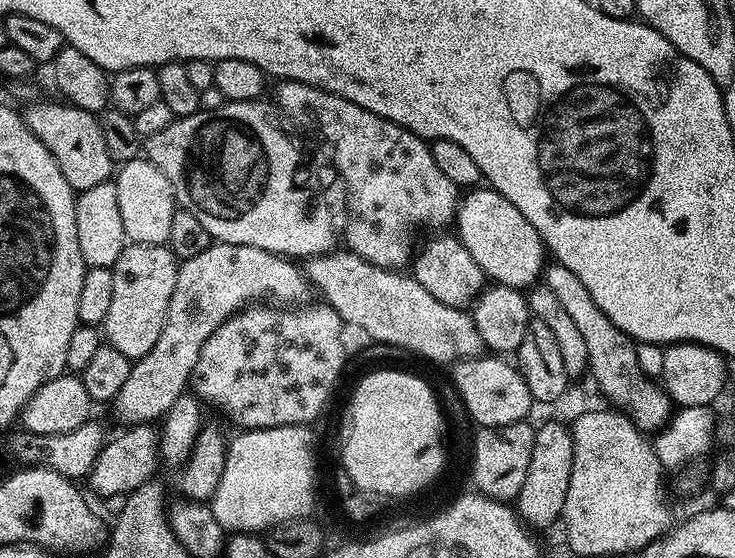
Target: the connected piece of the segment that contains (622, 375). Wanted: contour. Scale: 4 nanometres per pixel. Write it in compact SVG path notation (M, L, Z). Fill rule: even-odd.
M552 262L545 267L544 283L558 297L558 302L568 311L570 318L577 323L577 329L581 331L582 338L586 341L586 350L590 376L593 376L595 387L608 399L609 403L629 416L636 427L643 432L656 432L663 428L671 419L672 403L663 387L656 383L651 377L645 375L638 362L637 345L620 327L614 325L598 308L594 298L590 297L590 292L586 286L579 281L578 276L566 266Z

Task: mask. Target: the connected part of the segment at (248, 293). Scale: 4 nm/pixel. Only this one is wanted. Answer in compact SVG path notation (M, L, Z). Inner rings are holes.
M213 242L200 254L194 254L194 258L180 260L176 270L174 294L170 294L170 306L166 310L166 322L162 322L162 334L158 334L158 342L154 342L150 354L133 363L122 390L118 390L114 401L117 418L125 420L123 423L131 426L147 424L164 417L174 406L174 401L189 387L192 371L206 338L210 338L210 334L214 334L214 330L218 330L218 326L222 326L226 318L257 302L299 306L309 299L308 291L310 292L308 278L299 263L287 256L277 256L275 252L258 250L258 246Z

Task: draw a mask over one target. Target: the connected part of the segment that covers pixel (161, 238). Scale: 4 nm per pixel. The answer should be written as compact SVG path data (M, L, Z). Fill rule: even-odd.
M147 158L123 161L114 176L118 190L118 210L122 214L122 230L134 244L167 245L170 225L178 210L176 196L172 193L170 178L151 164Z

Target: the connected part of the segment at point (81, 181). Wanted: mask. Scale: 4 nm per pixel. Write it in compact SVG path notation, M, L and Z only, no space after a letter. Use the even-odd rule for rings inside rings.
M44 100L41 104L32 104L28 109L23 109L22 115L28 129L38 137L42 146L46 146L46 150L50 150L50 154L54 154L62 170L62 178L70 182L73 192L79 194L90 190L90 186L112 180L114 161L106 146L99 119L93 113L75 108L72 104L59 103Z

